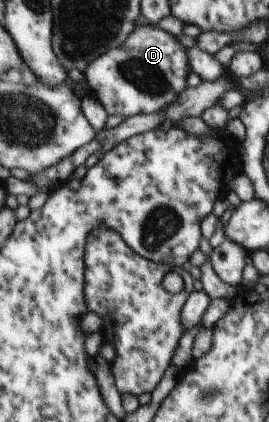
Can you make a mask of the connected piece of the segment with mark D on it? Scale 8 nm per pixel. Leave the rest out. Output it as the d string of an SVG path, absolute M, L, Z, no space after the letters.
M136 25L134 31L121 46L110 48L106 53L93 59L83 75L89 93L92 93L103 105L107 115L124 115L129 118L138 113L156 113L164 110L187 88L186 79L190 72L191 67L185 47L175 36L152 25Z

